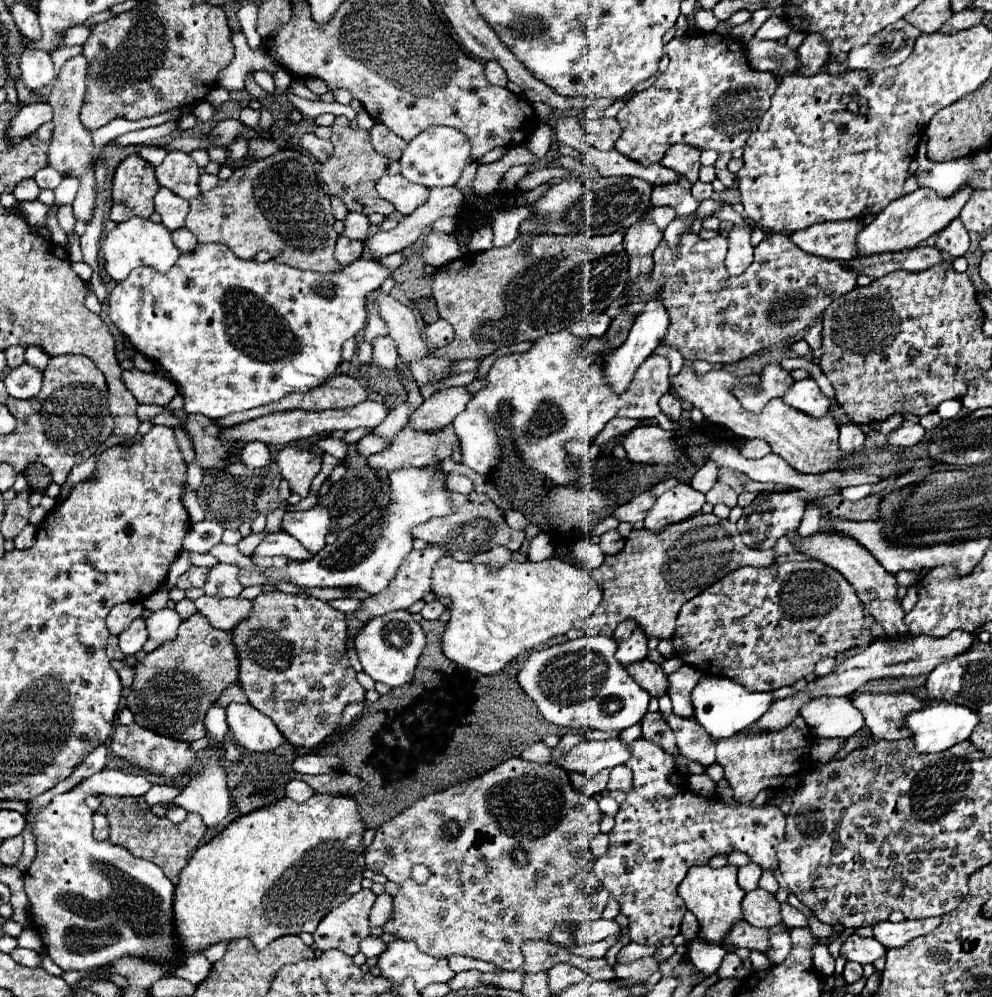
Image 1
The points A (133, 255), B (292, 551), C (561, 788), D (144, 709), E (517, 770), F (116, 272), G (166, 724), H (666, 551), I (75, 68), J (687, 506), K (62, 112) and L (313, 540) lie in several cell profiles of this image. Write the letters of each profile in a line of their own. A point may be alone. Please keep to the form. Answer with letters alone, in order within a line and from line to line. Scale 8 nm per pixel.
A F
B
C E
D G
H
I K
J
L

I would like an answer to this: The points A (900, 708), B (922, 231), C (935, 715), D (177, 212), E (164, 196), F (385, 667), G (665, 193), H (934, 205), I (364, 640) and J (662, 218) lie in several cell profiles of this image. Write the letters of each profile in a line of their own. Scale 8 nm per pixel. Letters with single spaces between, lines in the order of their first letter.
A
B H
C
D E
F I
G
J

